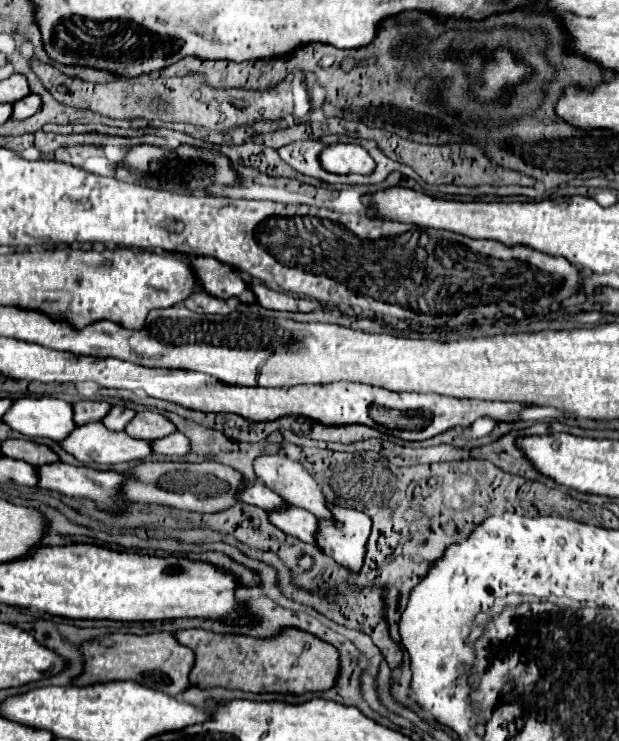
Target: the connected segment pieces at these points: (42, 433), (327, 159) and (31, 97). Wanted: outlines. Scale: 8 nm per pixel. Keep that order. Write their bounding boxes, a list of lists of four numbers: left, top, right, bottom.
[[2,398,76,440],[320,144,376,174],[12,94,40,120]]

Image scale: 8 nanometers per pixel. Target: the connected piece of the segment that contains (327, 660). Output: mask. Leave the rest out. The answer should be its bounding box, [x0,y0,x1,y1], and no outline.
[174,628,340,694]

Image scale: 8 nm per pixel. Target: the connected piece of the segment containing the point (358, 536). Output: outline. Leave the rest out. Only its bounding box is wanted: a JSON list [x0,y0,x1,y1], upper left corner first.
[316,502,372,570]

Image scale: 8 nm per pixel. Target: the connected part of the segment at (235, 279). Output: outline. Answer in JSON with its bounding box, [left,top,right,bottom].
[190,256,256,304]

